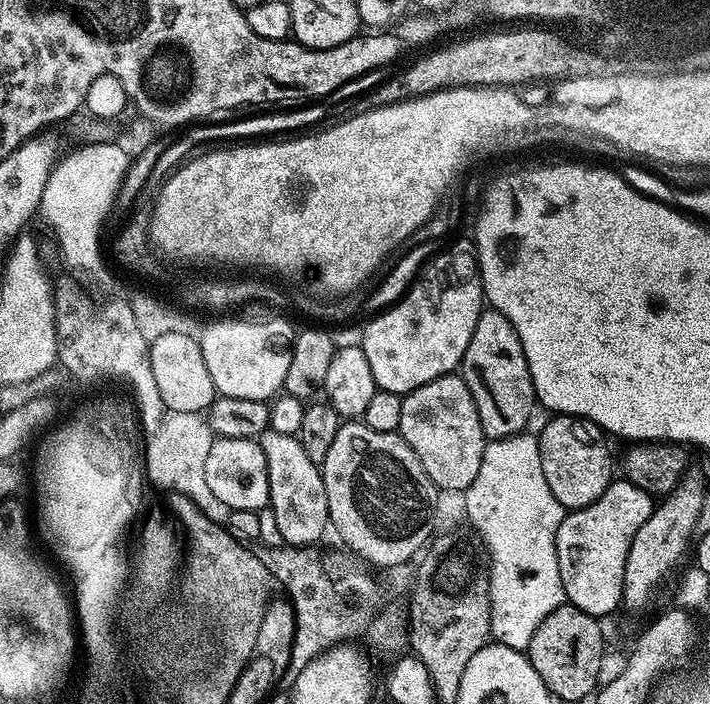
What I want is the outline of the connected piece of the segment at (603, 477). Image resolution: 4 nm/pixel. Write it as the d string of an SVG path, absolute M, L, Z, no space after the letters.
M553 415L538 432L542 474L550 482L550 491L565 510L575 510L590 506L614 479L612 473L612 452L608 449L606 433L594 422L583 420L581 416Z

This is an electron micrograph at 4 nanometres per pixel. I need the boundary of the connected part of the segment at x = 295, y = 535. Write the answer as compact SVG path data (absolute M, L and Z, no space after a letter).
M271 430L258 438L260 448L266 454L268 467L268 503L278 522L284 544L288 546L312 546L330 528L326 486L321 465L310 462L306 450L302 450L299 435L278 434Z

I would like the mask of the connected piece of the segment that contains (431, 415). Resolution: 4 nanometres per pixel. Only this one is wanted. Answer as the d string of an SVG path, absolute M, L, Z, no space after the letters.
M439 376L434 382L426 382L426 386L407 393L402 402L399 433L410 450L414 450L418 462L422 462L422 470L426 470L437 489L460 494L474 482L478 466L482 466L486 437L478 418L478 406L474 406L470 386L466 386L463 376Z

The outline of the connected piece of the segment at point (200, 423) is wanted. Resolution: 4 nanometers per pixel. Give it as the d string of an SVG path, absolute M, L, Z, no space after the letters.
M160 402L160 416L154 420L140 420L145 477L154 485L168 492L186 495L194 499L206 518L224 522L232 516L232 510L214 497L205 482L206 459L214 439L214 433L207 419L197 412L170 410Z

